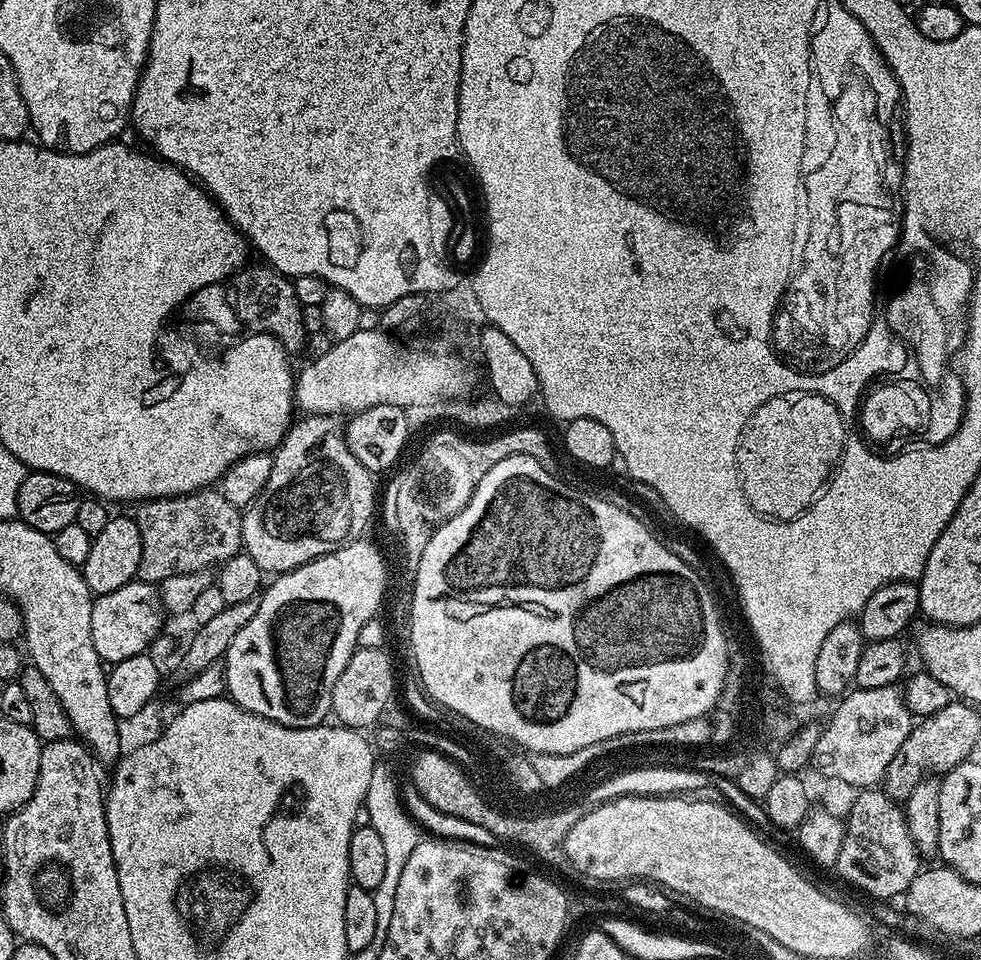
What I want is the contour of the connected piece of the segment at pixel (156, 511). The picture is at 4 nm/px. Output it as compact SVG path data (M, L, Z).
M218 490L190 492L186 496L165 496L162 500L146 500L135 505L134 519L138 534L142 534L142 562L138 562L137 577L145 584L158 586L166 578L178 574L194 574L215 569L242 551L242 512Z

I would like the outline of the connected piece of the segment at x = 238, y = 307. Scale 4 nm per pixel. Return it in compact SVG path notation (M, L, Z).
M260 263L261 265L254 264L245 266L235 273L235 319L239 323L241 320L248 327L249 333L265 332L274 338L278 338L278 342L282 342L282 346L289 354L303 353L306 343L306 333L302 324L303 306L300 305L294 294L292 280L271 266L265 266L263 263Z

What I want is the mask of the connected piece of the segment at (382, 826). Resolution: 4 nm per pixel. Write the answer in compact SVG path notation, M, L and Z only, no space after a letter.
M377 766L372 772L366 806L370 810L370 827L378 830L386 850L386 875L382 878L381 885L372 893L374 907L378 913L376 938L377 941L383 942L386 938L386 930L390 930L390 918L394 918L394 890L398 890L398 874L402 874L402 866L406 866L406 858L410 858L414 846L422 839L422 832L401 803L397 781L392 781L391 774L384 769L384 766Z

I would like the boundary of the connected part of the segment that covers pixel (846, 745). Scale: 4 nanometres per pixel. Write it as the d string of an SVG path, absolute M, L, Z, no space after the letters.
M899 687L891 688L856 688L849 691L839 701L832 721L823 725L816 749L811 754L815 767L825 776L837 776L853 785L857 790L868 790L879 785L884 779L887 766L894 759L894 754L902 747L902 742L911 734L914 727L912 711L906 706L903 691Z

